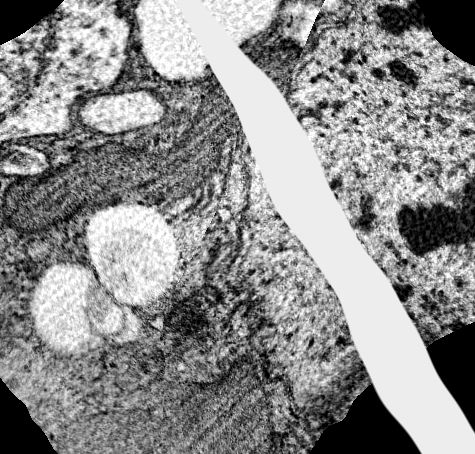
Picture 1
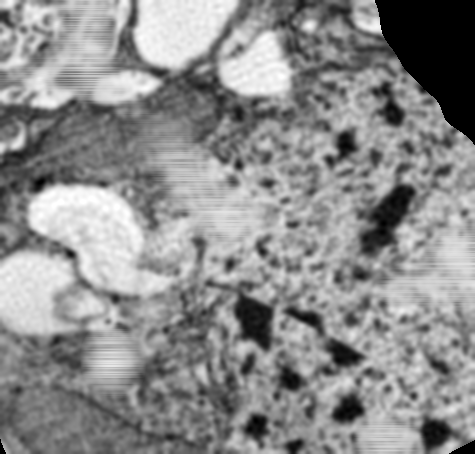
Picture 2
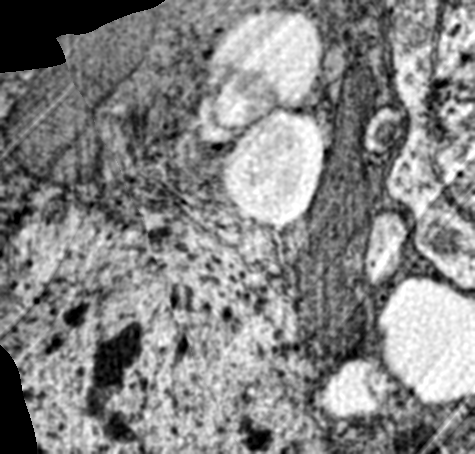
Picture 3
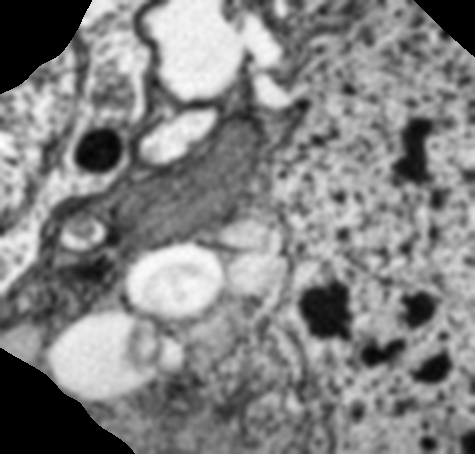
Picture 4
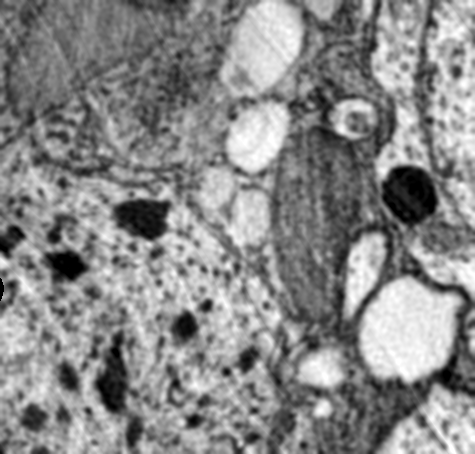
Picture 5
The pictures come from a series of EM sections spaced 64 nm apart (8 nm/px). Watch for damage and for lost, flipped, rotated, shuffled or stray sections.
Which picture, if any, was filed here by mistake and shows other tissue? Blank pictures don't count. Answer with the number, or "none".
none

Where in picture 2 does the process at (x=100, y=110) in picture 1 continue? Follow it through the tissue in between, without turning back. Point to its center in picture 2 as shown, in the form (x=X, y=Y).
(x=125, y=85)

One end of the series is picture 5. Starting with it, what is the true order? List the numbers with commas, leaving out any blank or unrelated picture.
5, 4, 2, 3, 1

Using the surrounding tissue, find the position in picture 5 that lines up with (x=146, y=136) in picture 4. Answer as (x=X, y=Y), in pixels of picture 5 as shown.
(x=389, y=234)

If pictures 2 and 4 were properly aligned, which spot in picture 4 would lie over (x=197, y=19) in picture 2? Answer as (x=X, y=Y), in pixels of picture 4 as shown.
(x=220, y=40)

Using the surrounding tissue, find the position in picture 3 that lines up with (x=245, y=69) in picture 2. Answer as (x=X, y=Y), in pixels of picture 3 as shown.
(x=353, y=380)

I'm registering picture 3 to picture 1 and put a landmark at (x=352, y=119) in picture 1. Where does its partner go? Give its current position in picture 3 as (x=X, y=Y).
(x=232, y=315)

